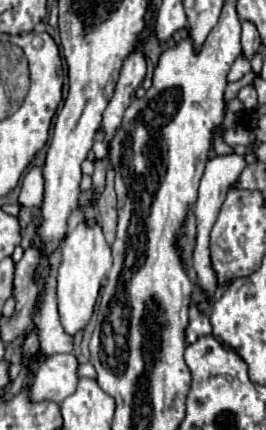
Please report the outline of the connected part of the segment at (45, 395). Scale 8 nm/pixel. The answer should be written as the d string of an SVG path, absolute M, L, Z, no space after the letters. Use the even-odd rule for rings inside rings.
M72 353L66 355L52 355L44 363L38 365L38 371L32 375L30 381L30 401L54 401L62 403L68 395L76 391L78 383L78 361Z

